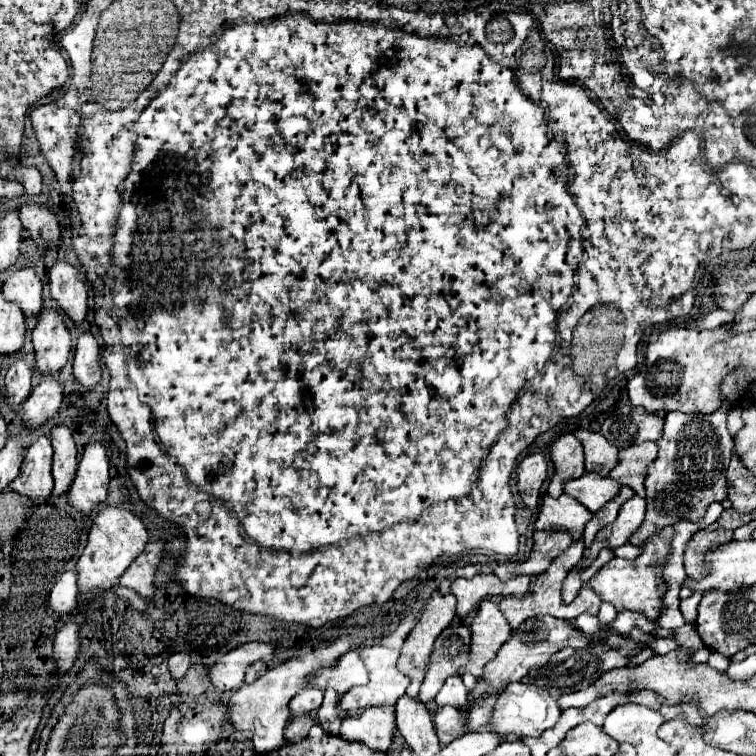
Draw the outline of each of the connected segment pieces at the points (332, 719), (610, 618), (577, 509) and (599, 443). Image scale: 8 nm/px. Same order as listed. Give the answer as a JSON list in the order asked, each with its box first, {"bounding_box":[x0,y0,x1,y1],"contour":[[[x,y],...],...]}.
[{"bounding_box":[317,689,341,735],"contour":[[[327,689],[323,705],[317,709],[317,719],[319,719],[321,727],[333,735],[339,733],[339,723],[341,723],[341,721],[337,721],[339,719],[337,703],[339,703],[339,695],[333,689]]]},{"bounding_box":[597,603,617,623],"contour":[[[601,603],[601,609],[599,609],[597,617],[599,617],[601,623],[613,623],[615,617],[617,617],[617,611],[615,611],[615,607],[611,603]]]},{"bounding_box":[535,493,593,541],"contour":[[[565,493],[557,499],[545,495],[541,501],[539,517],[535,521],[535,529],[541,529],[541,531],[563,529],[563,531],[569,531],[577,541],[581,539],[583,527],[587,521],[591,521],[591,517],[593,513],[585,505],[581,505],[579,501],[575,501]]]},{"bounding_box":[573,429,619,477],"contour":[[[577,429],[577,431],[573,431],[573,435],[583,443],[587,471],[597,471],[597,475],[605,477],[617,465],[619,449],[615,445],[611,445],[601,433]]]}]

